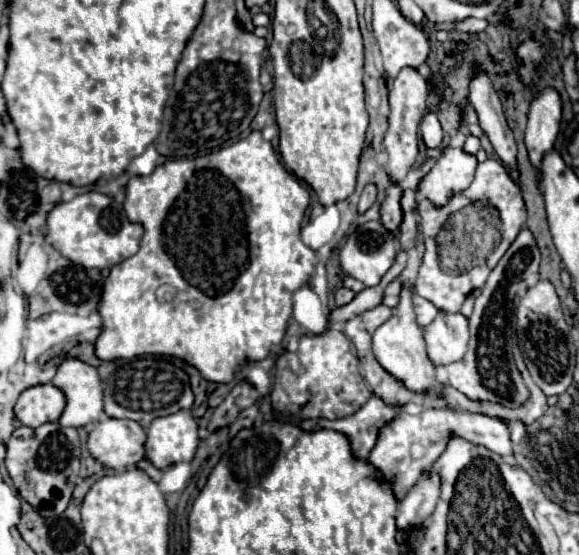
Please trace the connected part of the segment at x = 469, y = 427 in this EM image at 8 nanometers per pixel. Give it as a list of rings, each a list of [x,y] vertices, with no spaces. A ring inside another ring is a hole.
[[[428,408],[420,414],[408,414],[406,410],[398,410],[396,416],[378,430],[378,438],[374,448],[368,454],[368,462],[376,468],[378,478],[390,482],[394,498],[400,502],[406,492],[420,480],[420,476],[434,464],[434,460],[444,452],[448,434],[456,432],[458,436],[486,446],[488,450],[500,456],[512,456],[512,442],[508,424],[484,414],[472,412],[454,412],[446,408]]]

